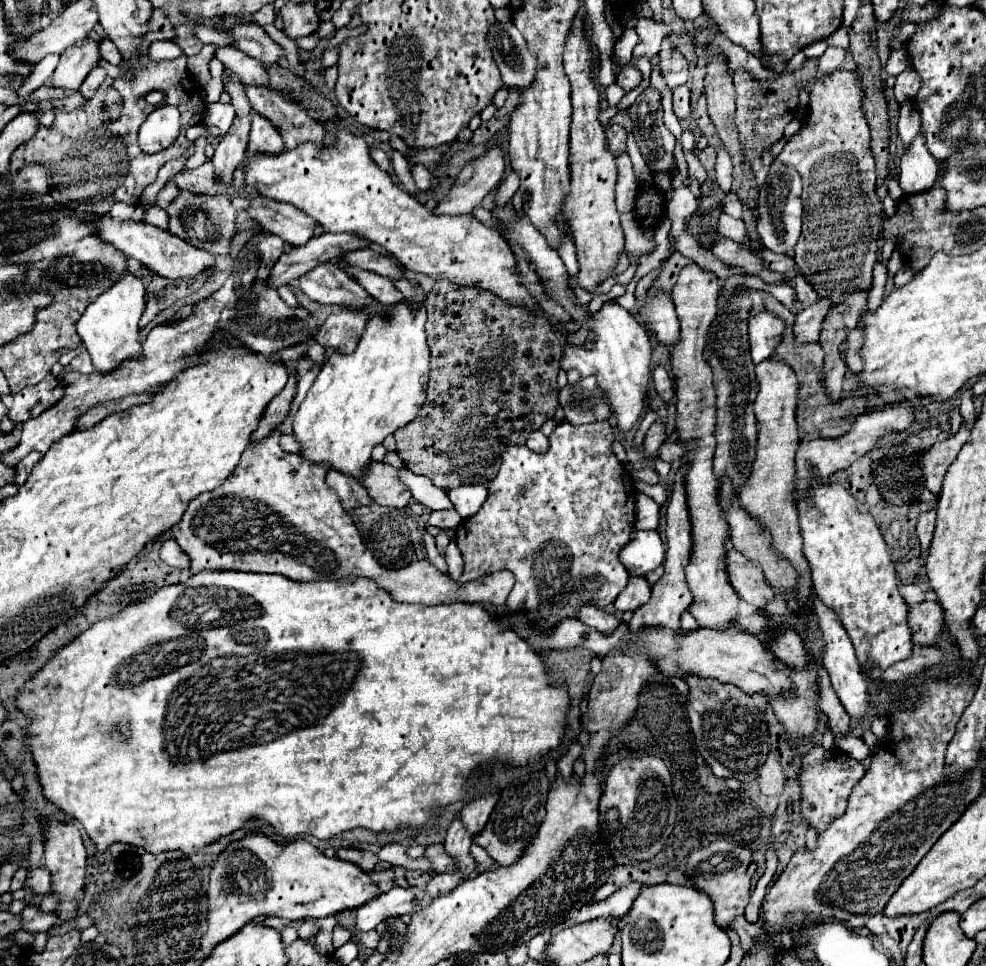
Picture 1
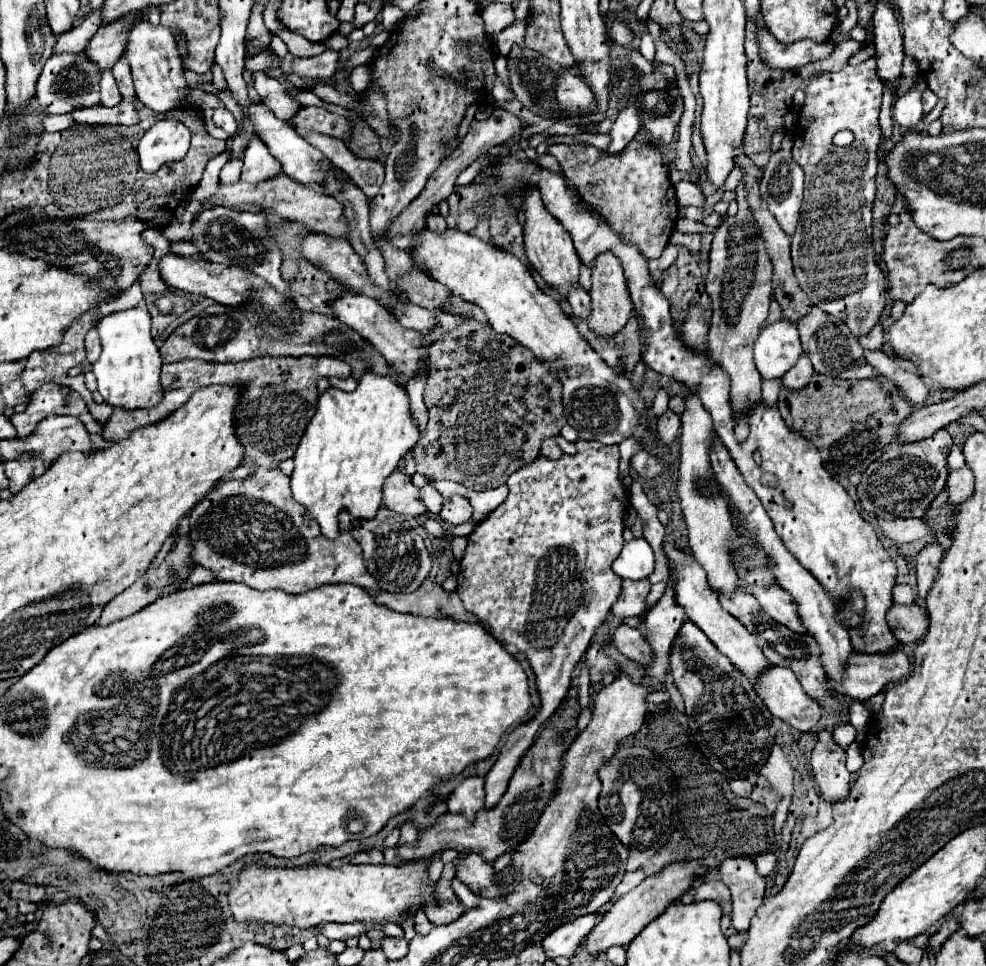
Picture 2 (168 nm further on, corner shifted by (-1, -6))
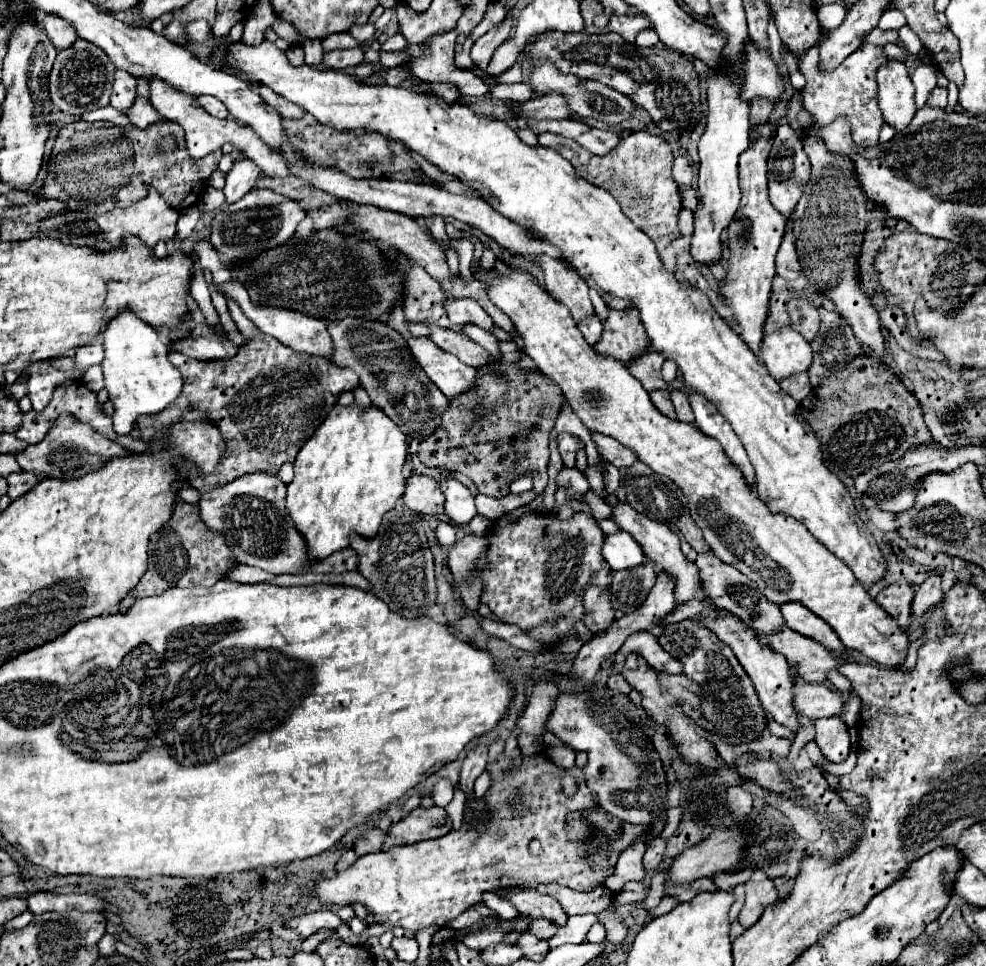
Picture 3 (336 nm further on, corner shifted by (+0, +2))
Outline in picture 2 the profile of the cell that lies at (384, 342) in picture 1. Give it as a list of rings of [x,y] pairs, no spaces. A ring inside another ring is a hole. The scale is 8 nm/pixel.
[[[367,371],[353,393],[341,389],[329,389],[319,397],[317,413],[311,419],[301,443],[295,451],[295,469],[291,475],[291,493],[297,503],[307,511],[307,521],[317,521],[325,537],[333,539],[339,533],[337,517],[345,509],[357,519],[373,519],[383,505],[383,485],[385,479],[397,469],[399,461],[415,447],[419,441],[417,425],[409,409],[409,393],[395,385],[391,375],[375,375]]]

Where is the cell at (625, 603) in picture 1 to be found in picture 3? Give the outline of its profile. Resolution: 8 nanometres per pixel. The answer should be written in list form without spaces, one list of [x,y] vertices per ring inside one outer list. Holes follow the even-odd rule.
[[[646,561],[636,569],[614,571],[612,585],[610,585],[612,609],[622,613],[636,611],[644,603],[644,597],[648,595],[648,591],[652,589],[654,579],[656,579],[656,573],[654,573],[652,561]]]

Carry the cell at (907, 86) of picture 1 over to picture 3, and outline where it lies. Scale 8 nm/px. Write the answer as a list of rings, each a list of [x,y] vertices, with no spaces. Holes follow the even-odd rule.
[[[934,87],[932,93],[930,93],[930,97],[928,97],[928,105],[930,105],[930,107],[940,107],[940,109],[944,109],[944,107],[946,107],[946,95],[948,95],[946,89]]]

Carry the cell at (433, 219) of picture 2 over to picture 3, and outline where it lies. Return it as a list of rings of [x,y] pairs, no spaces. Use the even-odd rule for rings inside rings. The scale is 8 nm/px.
[[[448,237],[448,243],[460,257],[460,273],[464,273],[464,277],[472,277],[470,263],[474,257],[474,245],[468,239],[450,239],[450,237]]]

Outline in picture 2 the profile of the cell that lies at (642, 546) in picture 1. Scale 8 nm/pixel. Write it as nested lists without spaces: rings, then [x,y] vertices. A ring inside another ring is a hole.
[[[645,539],[625,541],[623,551],[613,561],[613,571],[621,579],[647,579],[653,573],[653,551]]]

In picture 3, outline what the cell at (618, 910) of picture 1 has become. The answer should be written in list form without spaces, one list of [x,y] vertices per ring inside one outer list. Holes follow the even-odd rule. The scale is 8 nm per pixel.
[[[534,919],[530,931],[532,931],[538,939],[550,939],[550,937],[558,931],[558,925],[556,925],[554,921],[548,921],[548,919]]]

